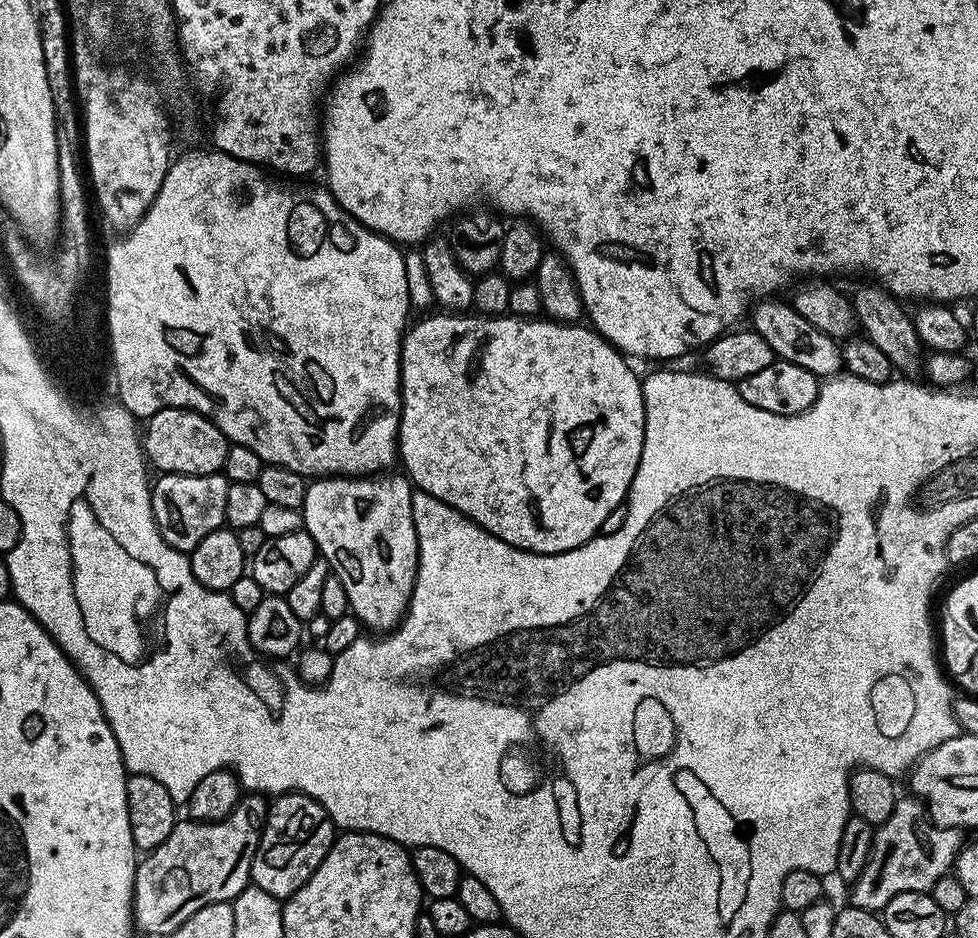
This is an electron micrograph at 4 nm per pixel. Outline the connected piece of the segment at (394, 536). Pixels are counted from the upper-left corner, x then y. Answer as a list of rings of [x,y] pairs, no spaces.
[[[373,474],[371,476],[325,476],[316,478],[309,483],[306,490],[306,498],[302,509],[302,528],[309,532],[316,543],[317,553],[327,562],[331,575],[336,576],[346,586],[346,598],[348,607],[353,616],[360,621],[365,629],[373,628],[376,634],[384,634],[395,629],[400,621],[404,619],[408,611],[408,603],[414,590],[416,581],[416,567],[418,566],[418,538],[414,530],[414,514],[412,513],[412,493],[414,485],[407,475],[392,476],[393,474]]]

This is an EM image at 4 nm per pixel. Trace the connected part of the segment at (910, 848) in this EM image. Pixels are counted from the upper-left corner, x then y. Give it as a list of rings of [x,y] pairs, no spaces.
[[[911,794],[901,795],[896,801],[894,810],[886,822],[875,829],[872,838],[872,849],[868,855],[862,874],[851,885],[851,907],[864,908],[867,912],[879,913],[890,902],[890,898],[898,898],[898,894],[911,892],[931,893],[934,882],[938,878],[949,875],[956,863],[956,856],[962,847],[961,829],[935,827],[921,801]]]

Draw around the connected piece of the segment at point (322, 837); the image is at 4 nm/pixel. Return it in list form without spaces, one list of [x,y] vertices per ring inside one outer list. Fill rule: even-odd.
[[[302,792],[277,795],[268,805],[268,817],[260,836],[260,845],[252,856],[251,883],[276,900],[287,900],[312,877],[314,870],[318,870],[337,835],[336,825],[317,800]]]

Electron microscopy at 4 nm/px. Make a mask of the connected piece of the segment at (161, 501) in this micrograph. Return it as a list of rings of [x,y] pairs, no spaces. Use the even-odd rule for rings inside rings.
[[[165,472],[152,484],[152,509],[158,530],[167,544],[185,554],[192,553],[214,530],[225,527],[226,490],[230,481],[220,472],[205,476]]]

